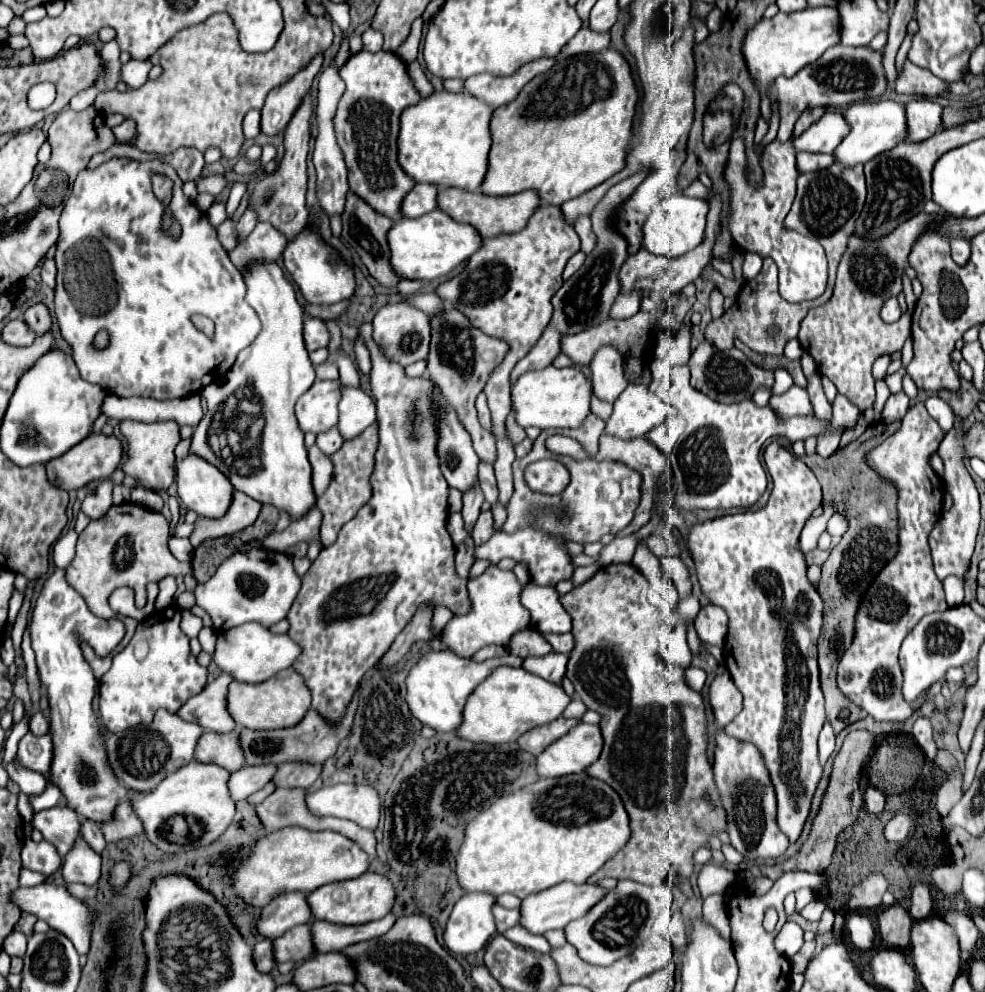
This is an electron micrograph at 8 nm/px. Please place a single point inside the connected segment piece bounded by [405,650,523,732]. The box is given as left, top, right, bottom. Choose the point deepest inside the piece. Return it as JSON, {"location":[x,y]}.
{"location":[438,684]}

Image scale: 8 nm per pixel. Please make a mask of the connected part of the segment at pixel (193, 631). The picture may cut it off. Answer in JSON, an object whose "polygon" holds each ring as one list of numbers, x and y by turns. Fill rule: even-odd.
{"polygon":[[181,608,181,630,183,630,189,638,195,638,201,628,203,628,201,618,197,618,189,608]]}

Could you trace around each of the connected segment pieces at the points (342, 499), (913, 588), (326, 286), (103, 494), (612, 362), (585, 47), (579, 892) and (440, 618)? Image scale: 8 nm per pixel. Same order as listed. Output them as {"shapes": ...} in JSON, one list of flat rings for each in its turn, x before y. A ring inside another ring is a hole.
{"shapes":[[[375,422,365,428,361,436,355,436,353,440,345,440,343,446,329,456,333,460,333,480,329,482,329,488,321,494,321,498,317,498,317,508,323,514,323,522,321,522,323,546,331,546,343,524,347,524,357,514,357,510,371,498,369,476,373,472,378,441,378,424]],[[917,402,903,418,903,426,881,446,869,452,869,464,877,468,885,478,893,480,899,488,899,554,893,558,881,574,873,580,865,594,855,624,855,638,849,650,839,660,839,690,871,714,877,721,903,721,915,710,903,700,901,687,903,676,897,654,903,638,925,616,935,610,949,608,945,602,943,582,937,580,929,550,929,532,943,514,945,488,943,480,933,472,929,460,937,452,945,438,943,428,929,416,923,402]],[[303,230,301,234,297,234,295,240,287,244,283,252,283,262,291,278,299,286,303,298,311,304,335,304,341,300,349,300,355,292,353,270,345,268,345,264,335,264,333,250,327,244,323,244,319,236,313,236,313,232]],[[111,478,103,480,103,482,97,486,95,492,91,492,91,494,85,496,81,510,83,510,89,518,93,518,93,520,95,520,95,518,101,518,101,516,107,512,107,508,113,506,111,490,113,490,113,480,111,480]],[[613,346,599,348,591,360,591,374,593,374,593,392,597,398,615,402,617,396,627,388,623,376,623,356]],[[581,28,569,44,561,50,563,56,575,56,575,54,587,54,587,52,601,52,609,46,609,32,593,32,589,28]],[[561,882,553,888,547,888,545,892,535,892,533,896,527,896,521,902,519,926,529,930,531,934,545,934,547,930,553,930,553,928,565,928,565,924,569,924,571,920,585,916,589,908,593,908,605,896,605,892,607,890,595,884,591,886,591,884,571,884,571,882]],[[437,606,437,608,433,610,433,628,435,628,437,632,441,632,441,628,449,622,449,616,453,616,451,610,447,610,445,606]]]}

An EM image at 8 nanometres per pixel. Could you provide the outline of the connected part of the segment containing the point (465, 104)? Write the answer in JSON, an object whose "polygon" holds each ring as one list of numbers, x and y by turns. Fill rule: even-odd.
{"polygon":[[433,92,419,104,405,108,397,140,397,160,409,178,441,188,477,192,489,162,491,108,465,92]]}

